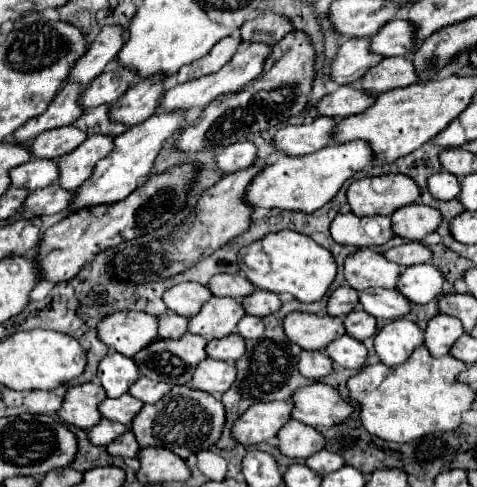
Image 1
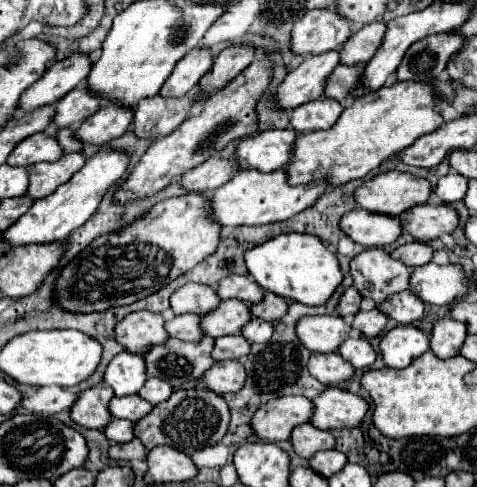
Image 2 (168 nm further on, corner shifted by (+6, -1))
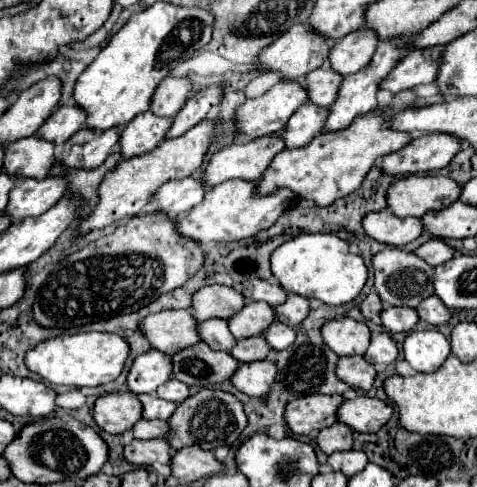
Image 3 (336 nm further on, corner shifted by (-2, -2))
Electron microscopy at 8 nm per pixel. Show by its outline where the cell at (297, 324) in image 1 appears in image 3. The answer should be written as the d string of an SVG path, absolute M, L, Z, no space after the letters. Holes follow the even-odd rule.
M338 318L326 322L322 336L338 356L364 354L370 344L370 328L366 322L358 322L354 318Z

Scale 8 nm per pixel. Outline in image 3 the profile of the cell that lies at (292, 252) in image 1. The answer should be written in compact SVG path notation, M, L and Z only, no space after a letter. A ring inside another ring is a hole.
M300 234L272 252L272 274L286 292L318 298L338 306L352 302L368 280L368 268L360 254L352 254L348 242L334 234Z

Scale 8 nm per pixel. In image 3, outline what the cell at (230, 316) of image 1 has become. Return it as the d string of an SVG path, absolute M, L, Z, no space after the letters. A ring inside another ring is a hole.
M248 302L238 314L228 320L230 332L236 340L244 340L248 336L258 336L264 328L268 328L276 320L274 308L264 302Z

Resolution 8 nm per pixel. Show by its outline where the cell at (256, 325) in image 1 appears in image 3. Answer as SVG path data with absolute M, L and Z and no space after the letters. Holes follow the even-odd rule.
M274 322L264 330L264 336L274 350L286 350L296 340L296 330L282 322Z

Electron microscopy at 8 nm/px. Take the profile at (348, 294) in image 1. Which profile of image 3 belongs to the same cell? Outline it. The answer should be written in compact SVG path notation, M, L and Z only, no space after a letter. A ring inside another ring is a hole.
M370 292L370 294L364 298L364 302L360 304L360 310L362 310L362 316L364 316L366 320L370 320L370 318L376 316L376 314L380 314L380 310L382 310L382 300L380 300L380 296L378 296L376 292Z

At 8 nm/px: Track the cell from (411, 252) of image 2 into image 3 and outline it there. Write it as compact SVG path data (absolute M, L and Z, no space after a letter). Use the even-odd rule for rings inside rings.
M432 238L432 240L428 240L426 244L422 244L418 250L416 250L416 254L420 256L420 258L424 258L430 266L440 266L440 264L444 264L444 262L448 262L452 256L454 256L454 248L452 246L448 246L444 240L436 240L436 238Z

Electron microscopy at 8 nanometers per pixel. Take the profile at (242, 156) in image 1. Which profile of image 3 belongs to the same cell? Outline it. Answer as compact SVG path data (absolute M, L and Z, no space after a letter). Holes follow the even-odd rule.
M188 176L160 186L160 190L156 190L156 194L152 196L152 202L158 202L156 210L166 214L166 218L178 218L182 214L188 214L192 206L202 200L204 192L206 188L202 186L202 182Z

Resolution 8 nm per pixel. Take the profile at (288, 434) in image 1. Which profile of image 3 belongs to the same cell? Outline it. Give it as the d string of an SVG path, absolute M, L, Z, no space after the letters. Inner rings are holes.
M336 422L334 426L320 430L316 442L318 442L318 446L320 446L326 454L346 452L346 450L350 450L352 444L354 444L352 434L354 434L354 432L352 432L350 426L342 424L342 422Z

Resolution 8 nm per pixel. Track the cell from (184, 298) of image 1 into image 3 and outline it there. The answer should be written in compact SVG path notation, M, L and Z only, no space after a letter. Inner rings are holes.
M212 284L212 286L204 286L194 294L192 300L192 308L194 308L194 318L198 318L200 322L208 320L208 318L232 318L236 312L240 312L246 304L246 298L228 286L220 286L220 284Z

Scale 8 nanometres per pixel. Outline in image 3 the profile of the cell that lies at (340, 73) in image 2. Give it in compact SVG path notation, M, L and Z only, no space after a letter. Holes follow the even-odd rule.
M318 68L312 74L306 74L304 82L300 82L300 86L304 86L304 90L308 92L308 100L316 106L328 108L338 94L342 76L336 74L330 68Z

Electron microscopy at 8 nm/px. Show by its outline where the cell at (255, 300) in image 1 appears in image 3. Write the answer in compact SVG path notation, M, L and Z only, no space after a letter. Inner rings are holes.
M288 294L288 300L280 306L274 308L276 310L276 318L282 322L282 324L288 324L288 326L300 326L300 322L308 316L308 310L310 310L310 302L308 298L304 296L298 296L298 294Z

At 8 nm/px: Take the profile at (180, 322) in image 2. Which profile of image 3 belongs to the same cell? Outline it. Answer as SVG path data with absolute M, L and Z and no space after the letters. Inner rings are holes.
M212 318L206 322L200 322L200 336L204 338L204 342L212 348L212 350L224 350L230 352L232 346L236 346L236 338L232 336L228 322L220 320L220 318Z

